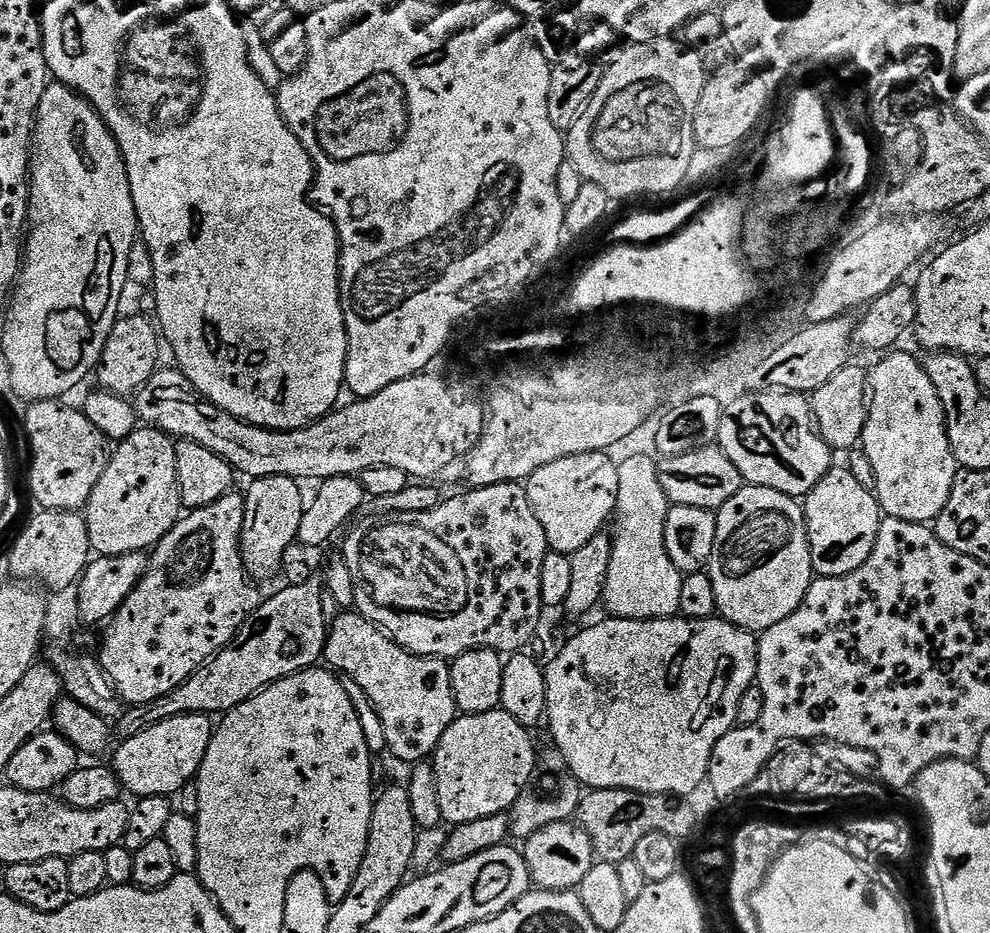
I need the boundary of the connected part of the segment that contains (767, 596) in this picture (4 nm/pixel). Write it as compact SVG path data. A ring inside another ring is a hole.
M745 486L740 489L734 498L730 498L716 512L716 533L714 534L714 554L710 558L706 569L708 576L714 582L714 598L716 599L716 611L723 619L737 624L739 628L746 628L753 634L762 634L770 626L782 622L790 614L800 609L800 603L806 598L808 587L812 585L814 573L812 571L812 555L808 545L808 527L804 525L804 509L793 497L782 494L778 490L769 488L754 488Z

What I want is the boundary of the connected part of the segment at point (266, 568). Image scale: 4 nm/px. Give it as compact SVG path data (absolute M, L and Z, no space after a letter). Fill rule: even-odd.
M271 475L270 478L252 480L245 491L243 530L240 535L240 551L245 571L260 580L281 571L286 550L297 541L300 522L306 507L299 481L289 476Z

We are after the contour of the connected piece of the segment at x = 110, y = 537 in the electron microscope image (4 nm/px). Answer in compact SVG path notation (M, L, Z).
M140 426L124 440L119 441L111 453L102 478L98 478L98 486L94 486L94 494L90 494L82 515L88 523L93 553L117 556L155 548L182 515L176 469L176 446L173 437L166 432L161 432L159 428Z

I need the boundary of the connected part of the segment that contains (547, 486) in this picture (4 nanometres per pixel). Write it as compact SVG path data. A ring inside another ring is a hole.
M608 452L574 454L542 466L526 481L534 518L546 530L551 551L571 554L582 550L590 538L601 535L607 524L609 527L618 502L618 464L610 457Z

